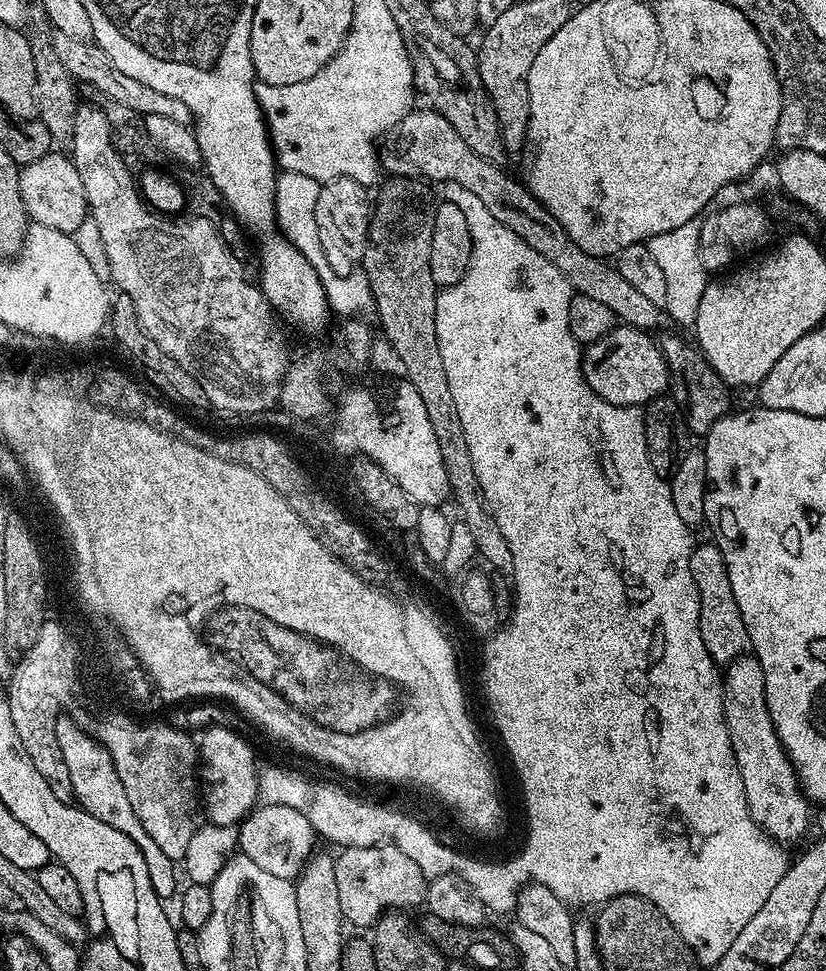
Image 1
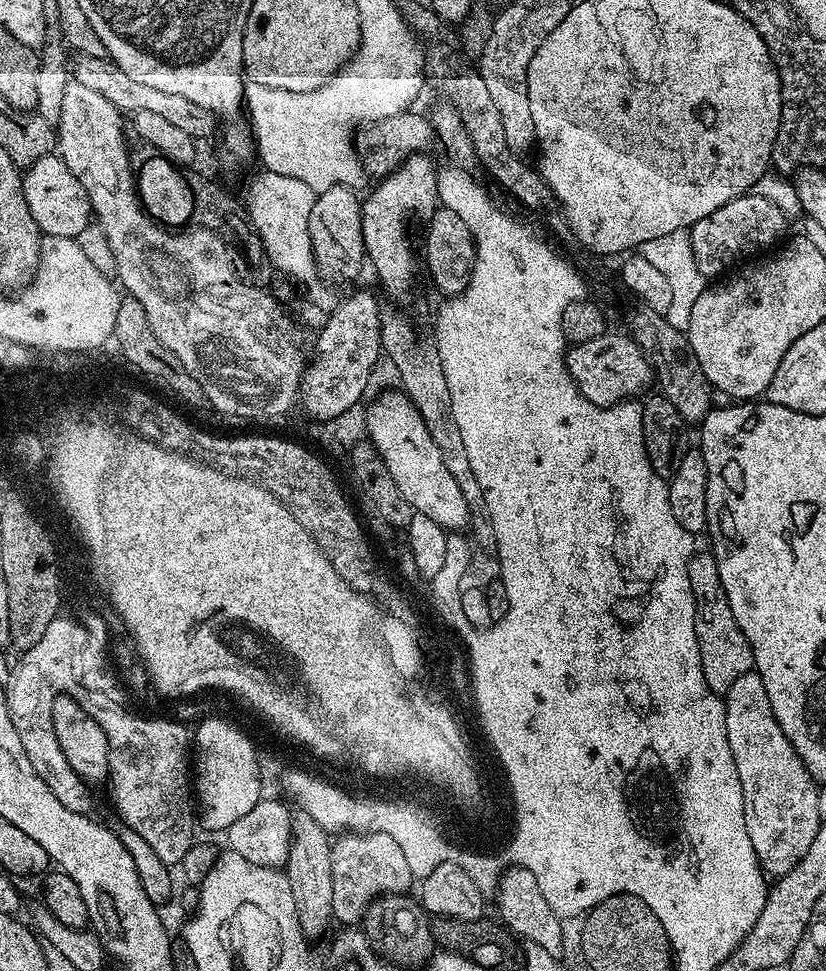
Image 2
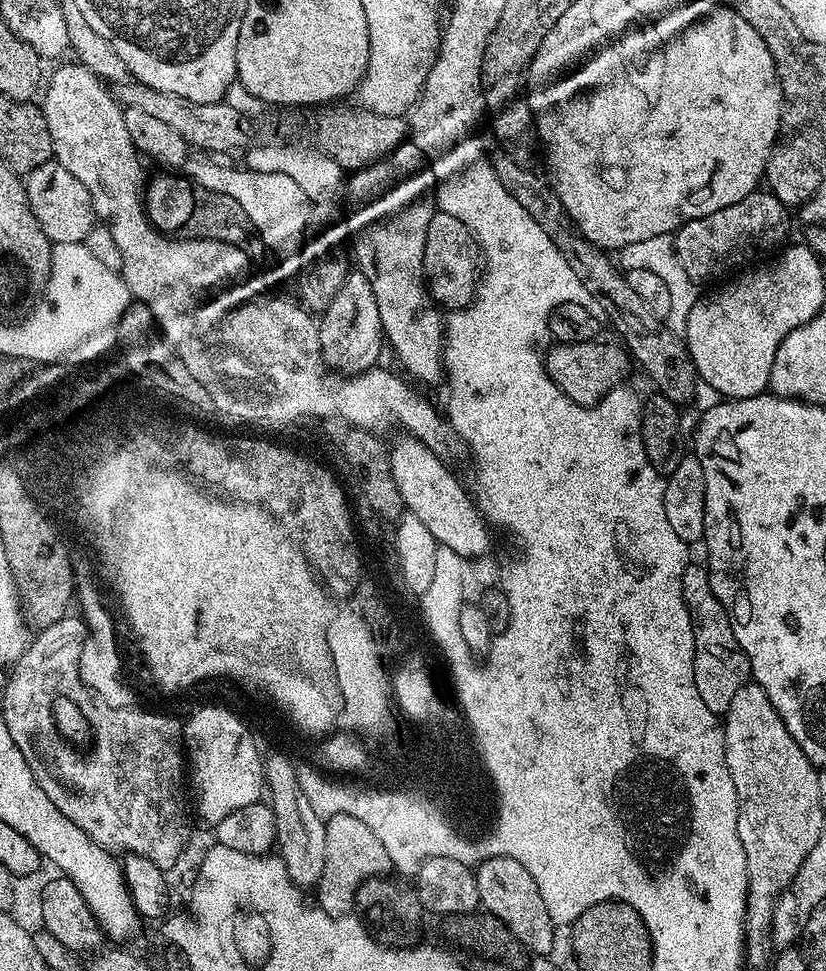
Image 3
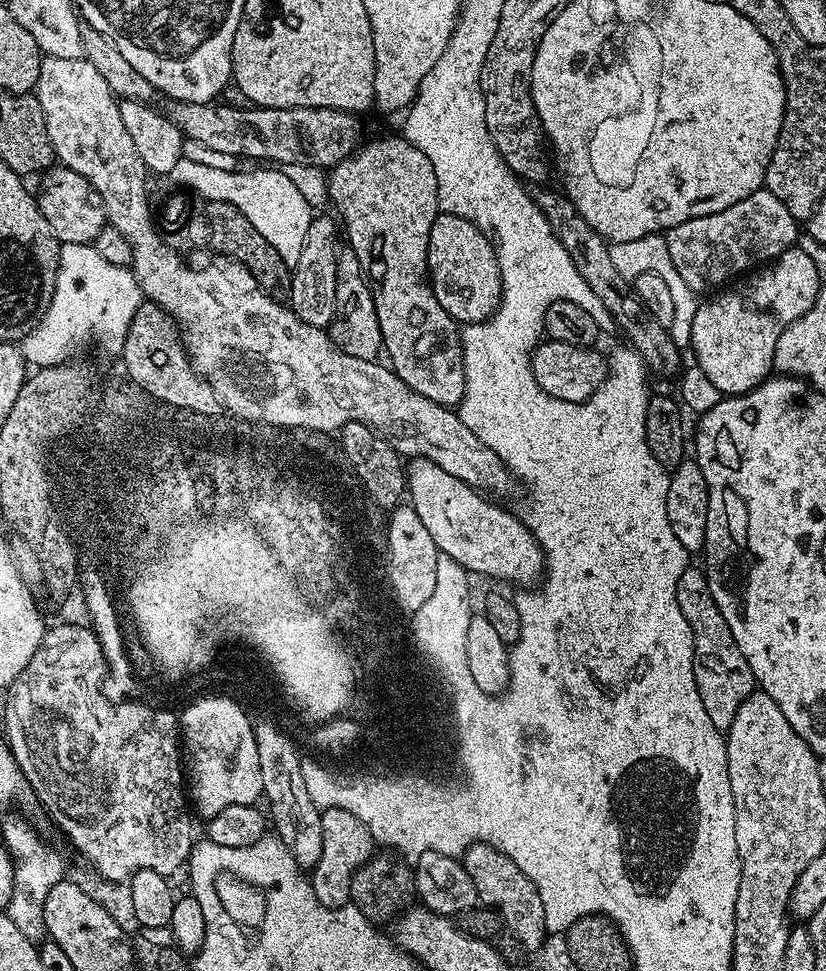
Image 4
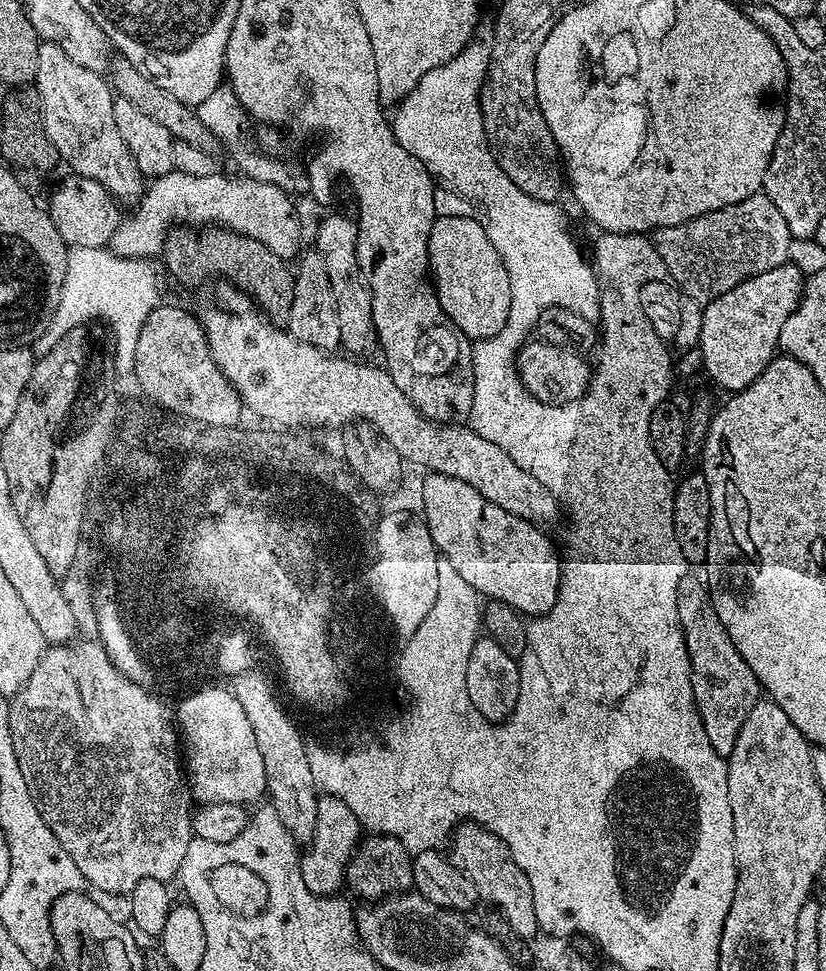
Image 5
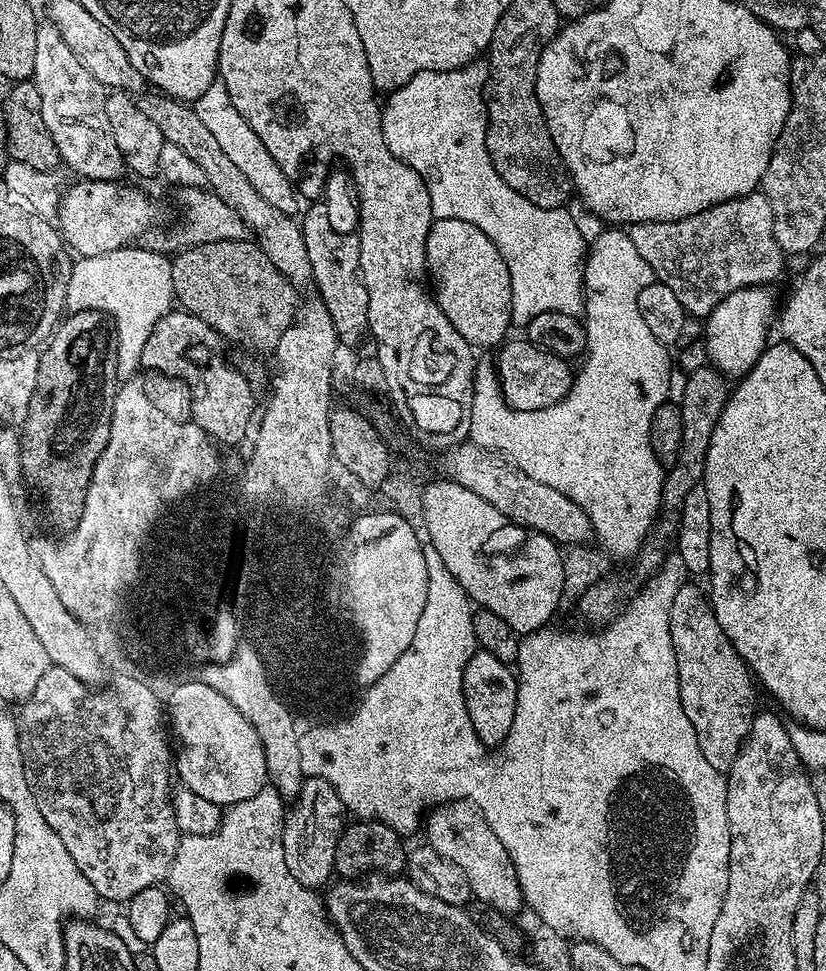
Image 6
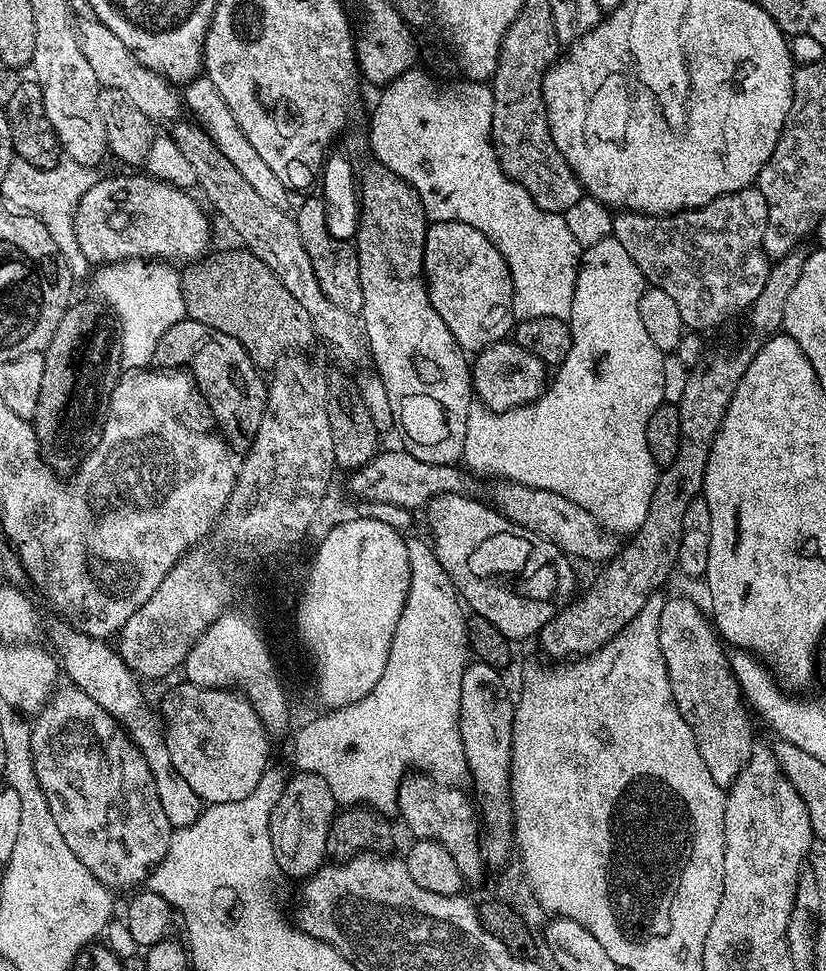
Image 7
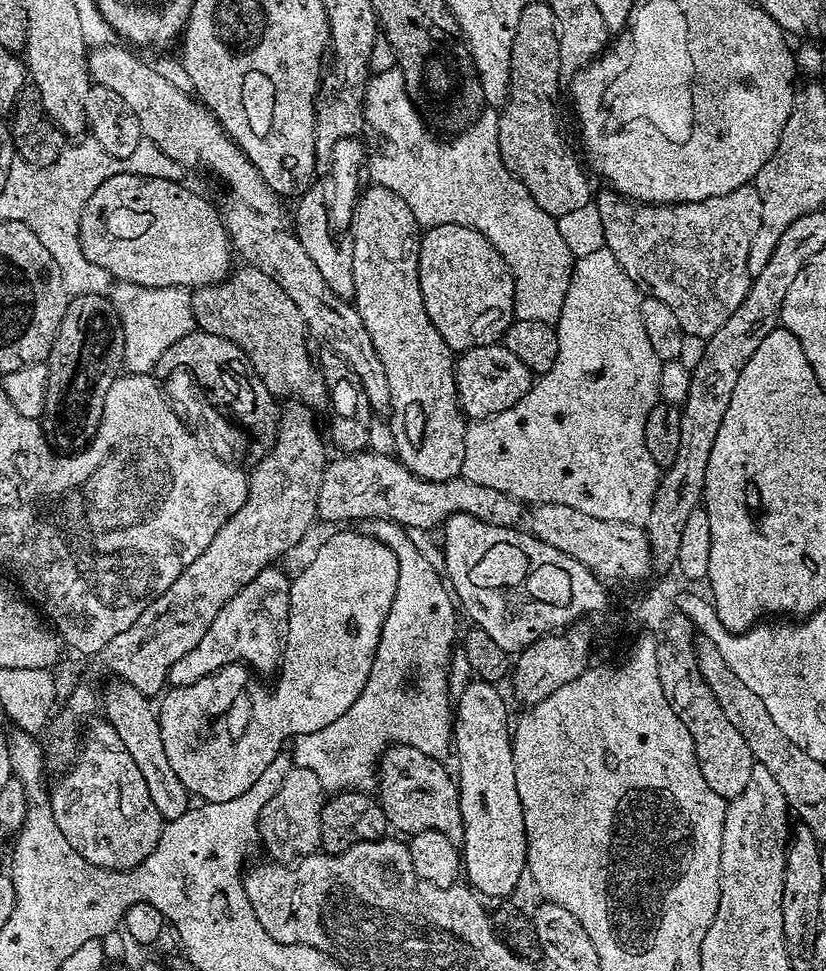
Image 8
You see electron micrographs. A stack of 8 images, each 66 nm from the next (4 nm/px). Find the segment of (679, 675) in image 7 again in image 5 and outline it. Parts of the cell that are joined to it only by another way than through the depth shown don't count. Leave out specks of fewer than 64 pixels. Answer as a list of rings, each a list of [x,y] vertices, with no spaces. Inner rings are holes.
[[[689,574],[678,582],[678,622],[682,626],[682,634],[686,642],[686,650],[690,660],[692,671],[692,697],[696,703],[696,712],[702,722],[702,730],[706,730],[706,738],[710,738],[710,746],[714,746],[716,753],[727,758],[734,750],[734,742],[738,742],[738,730],[742,730],[742,722],[746,722],[746,714],[761,699],[762,689],[754,670],[746,666],[742,654],[730,642],[730,634],[726,634],[726,626],[722,626],[722,618],[714,610],[712,596],[708,592],[708,585],[703,579],[700,580],[695,574]]]

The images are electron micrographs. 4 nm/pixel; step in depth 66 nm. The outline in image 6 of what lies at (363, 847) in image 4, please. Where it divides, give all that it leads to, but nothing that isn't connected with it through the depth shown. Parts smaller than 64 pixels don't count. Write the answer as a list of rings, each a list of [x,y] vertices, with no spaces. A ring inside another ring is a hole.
[[[307,777],[282,821],[282,846],[286,854],[286,867],[290,874],[294,874],[294,878],[298,878],[298,882],[302,882],[302,886],[320,890],[320,887],[323,889],[333,879],[336,866],[334,854],[340,833],[346,827],[344,816],[346,817],[346,809],[342,798],[338,798],[338,790],[334,790],[334,786],[326,782],[326,778]]]

